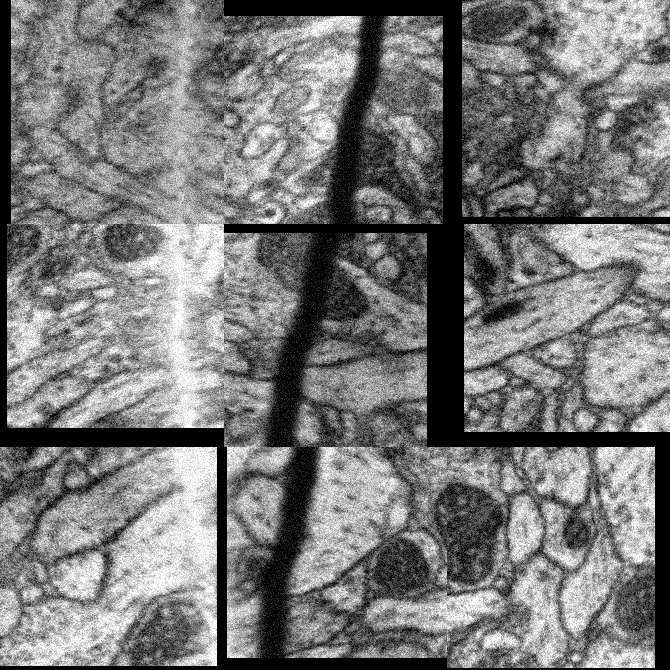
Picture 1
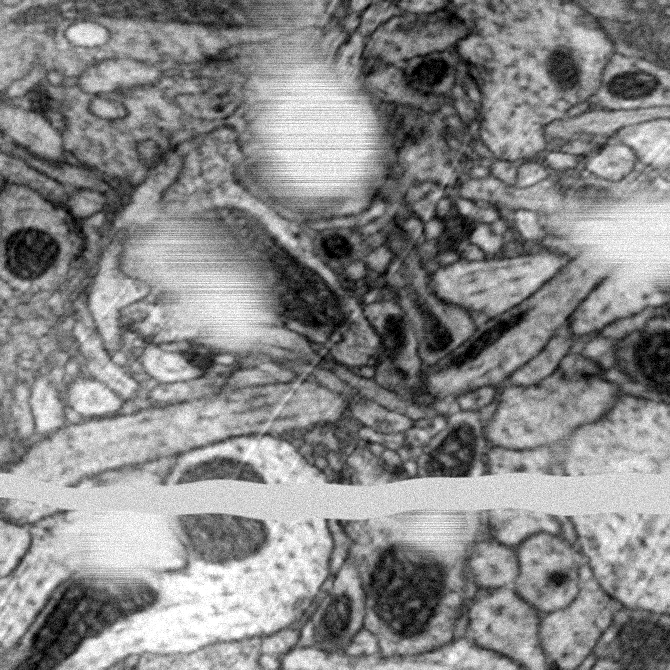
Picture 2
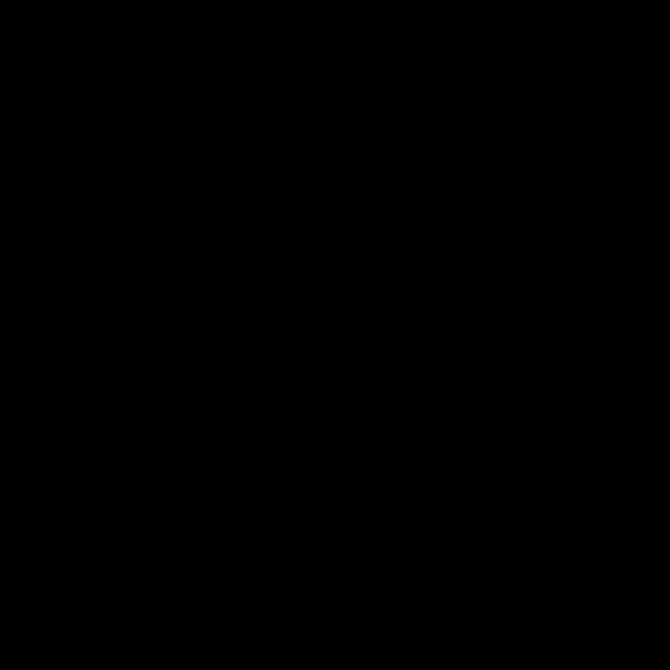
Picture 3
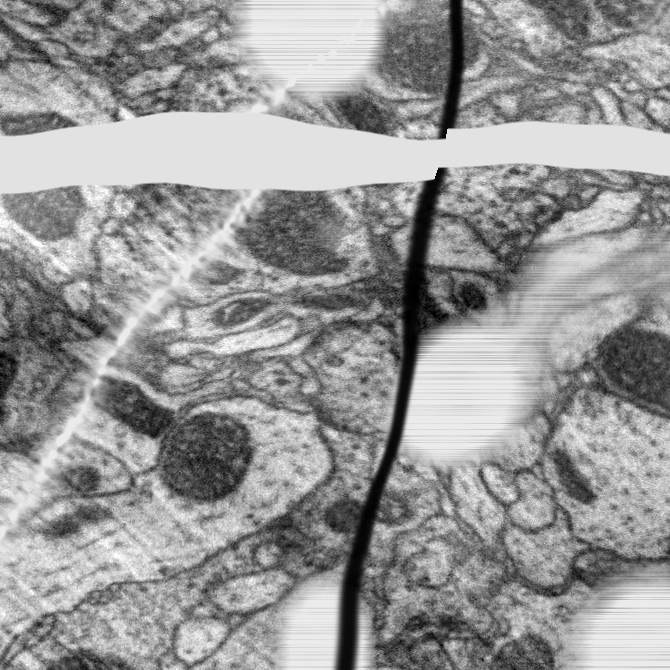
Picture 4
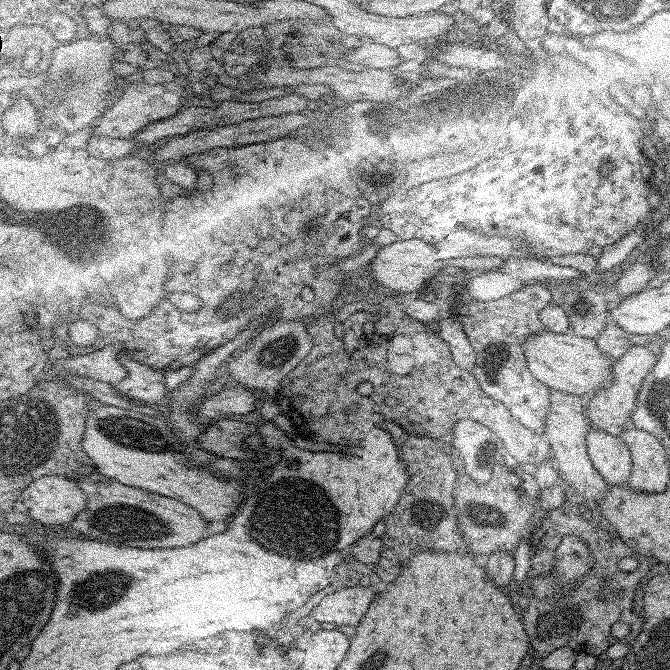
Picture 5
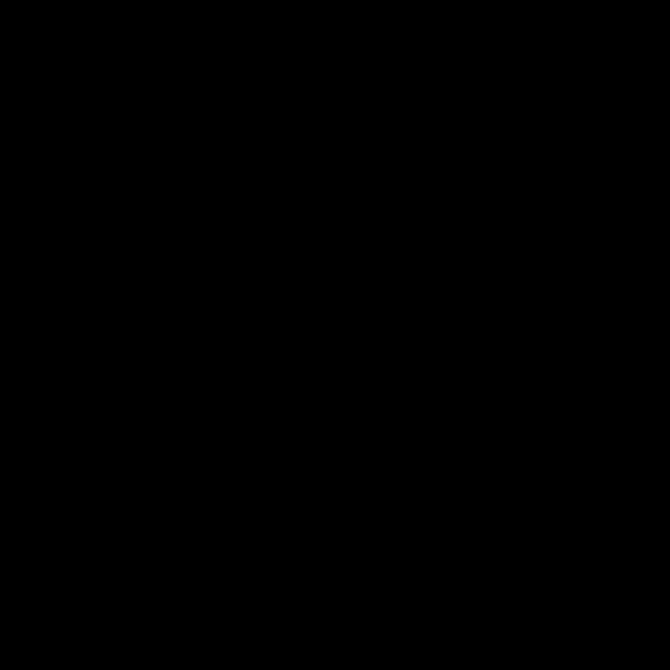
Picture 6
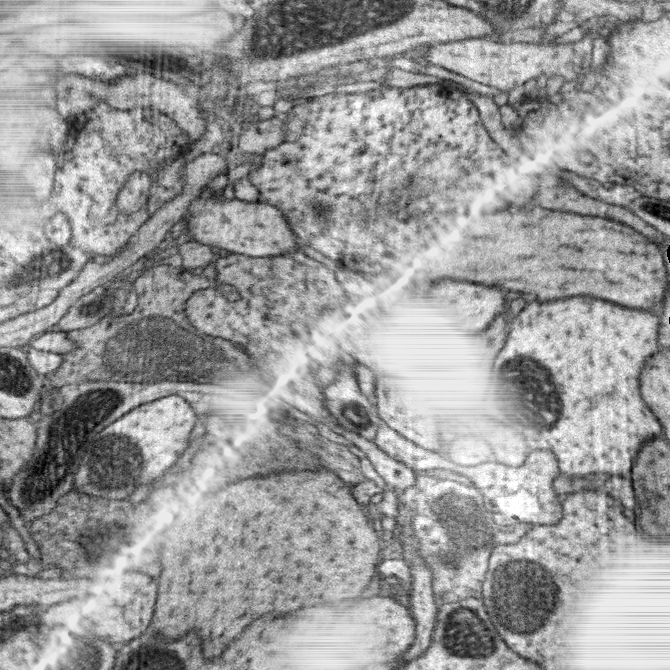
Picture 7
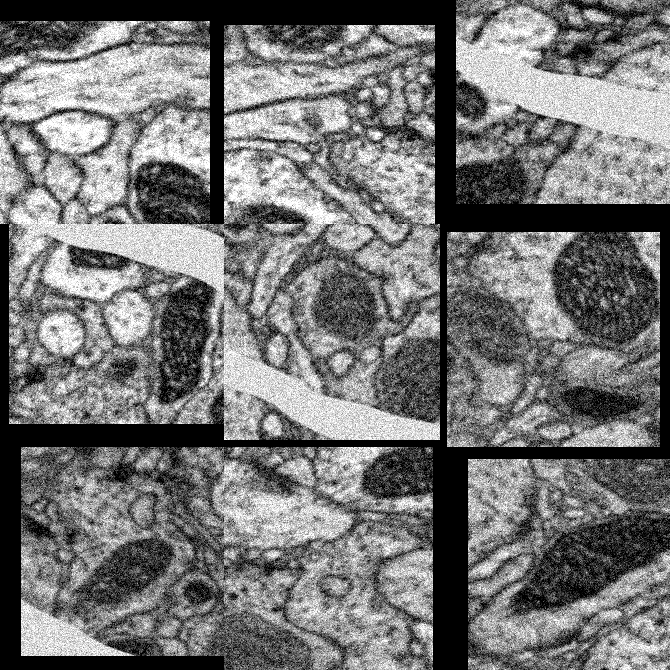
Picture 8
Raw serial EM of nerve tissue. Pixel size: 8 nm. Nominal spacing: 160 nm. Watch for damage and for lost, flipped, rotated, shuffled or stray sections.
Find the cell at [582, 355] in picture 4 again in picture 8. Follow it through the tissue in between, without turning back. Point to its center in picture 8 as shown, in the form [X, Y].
[74, 133]

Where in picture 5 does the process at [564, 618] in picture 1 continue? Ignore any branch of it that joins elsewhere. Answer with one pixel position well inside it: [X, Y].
[667, 528]

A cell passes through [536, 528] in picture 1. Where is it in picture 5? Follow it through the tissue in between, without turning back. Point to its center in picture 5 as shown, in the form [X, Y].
[610, 456]

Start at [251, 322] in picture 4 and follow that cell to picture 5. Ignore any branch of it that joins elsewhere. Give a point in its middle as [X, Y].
[278, 350]

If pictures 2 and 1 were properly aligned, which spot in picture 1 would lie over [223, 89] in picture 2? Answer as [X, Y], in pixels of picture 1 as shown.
[293, 88]

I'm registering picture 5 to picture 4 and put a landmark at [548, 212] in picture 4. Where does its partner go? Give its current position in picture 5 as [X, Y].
[639, 184]

